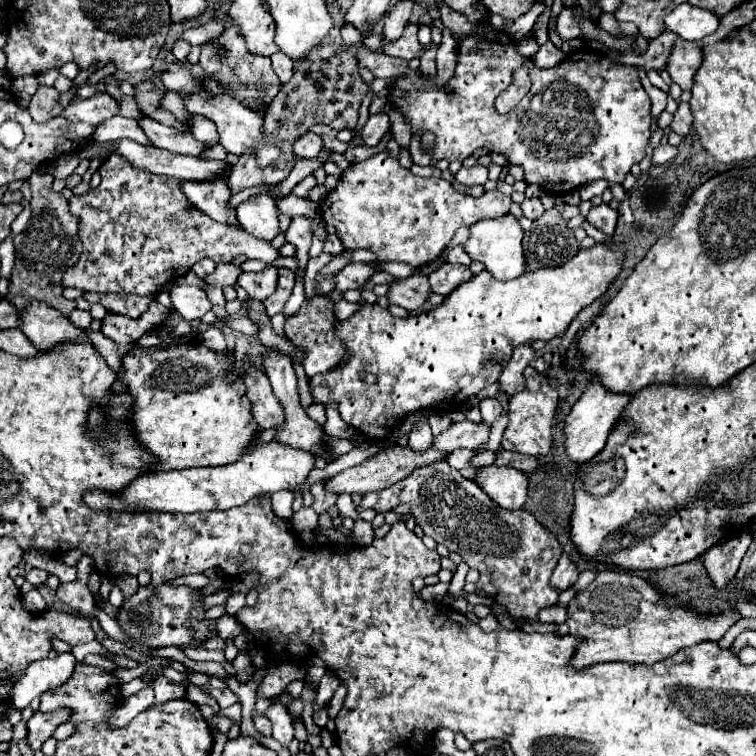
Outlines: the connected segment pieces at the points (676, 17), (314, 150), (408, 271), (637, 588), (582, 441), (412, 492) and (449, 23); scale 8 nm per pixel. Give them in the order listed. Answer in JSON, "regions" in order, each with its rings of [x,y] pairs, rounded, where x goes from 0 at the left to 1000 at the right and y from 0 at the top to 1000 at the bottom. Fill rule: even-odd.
{"regions":[[[[902,4],[881,22],[881,38],[897,44],[907,54],[926,54],[934,46],[942,46],[952,33],[952,22],[942,15]]],[[[405,173],[405,179],[399,179],[399,184],[389,187],[389,202],[402,210],[415,210],[415,208],[421,208],[426,192],[429,192],[426,181],[421,181],[413,173]]],[[[497,347],[497,353],[528,369],[537,369],[545,365],[550,357],[550,354],[540,349],[528,347]]],[[[799,755],[791,758],[788,766],[778,774],[778,779],[765,782],[762,790],[751,798],[751,829],[754,829],[754,840],[767,845],[767,853],[762,856],[754,880],[762,885],[772,885],[788,877],[802,877],[802,874],[831,874],[831,877],[870,877],[881,869],[889,869],[894,861],[921,853],[926,848],[950,848],[955,845],[955,840],[966,832],[966,827],[971,827],[979,819],[979,811],[966,808],[966,811],[955,811],[947,819],[931,819],[926,813],[921,813],[918,808],[894,803],[886,806],[884,800],[878,800],[878,795],[873,792],[870,782],[854,771],[852,766],[828,758],[828,755]]],[[[791,504],[778,507],[770,525],[757,536],[754,546],[746,554],[743,570],[746,570],[746,599],[749,599],[749,604],[759,612],[772,612],[772,610],[783,607],[791,597],[796,597],[810,562],[815,560],[815,554],[820,552],[820,546],[831,530],[833,530],[831,522],[807,520]]],[[[590,610],[571,612],[550,620],[542,634],[487,655],[479,668],[497,676],[519,676],[526,665],[540,665],[550,692],[577,718],[587,718],[595,729],[611,734],[611,739],[635,755],[635,766],[627,774],[616,774],[619,784],[643,782],[656,798],[672,803],[683,819],[712,819],[712,808],[728,803],[738,792],[738,782],[725,774],[725,766],[743,734],[743,724],[728,702],[722,702],[698,676],[669,676],[659,671],[627,636],[606,628]]],[[[585,5],[581,17],[583,28],[591,37],[594,37],[597,46],[602,53],[618,48],[626,38],[626,34],[623,34],[611,19],[597,13],[590,5]]]]}

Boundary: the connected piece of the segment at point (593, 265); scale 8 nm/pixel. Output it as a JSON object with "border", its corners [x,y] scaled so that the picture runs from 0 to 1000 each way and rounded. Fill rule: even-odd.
{"border":[[[786,324],[783,329],[767,329],[767,335],[743,353],[712,356],[677,372],[656,372],[646,358],[638,358],[606,377],[582,403],[556,417],[519,419],[508,406],[481,403],[463,422],[447,425],[442,438],[447,438],[447,448],[452,448],[463,472],[447,480],[447,485],[439,485],[439,491],[410,499],[413,530],[426,536],[444,533],[454,557],[489,583],[505,583],[516,575],[521,560],[548,544],[563,544],[579,533],[601,536],[630,525],[635,515],[659,504],[683,456],[701,456],[712,448],[728,451],[743,443],[772,406],[802,388],[820,358],[820,348],[823,335],[812,324]]]}

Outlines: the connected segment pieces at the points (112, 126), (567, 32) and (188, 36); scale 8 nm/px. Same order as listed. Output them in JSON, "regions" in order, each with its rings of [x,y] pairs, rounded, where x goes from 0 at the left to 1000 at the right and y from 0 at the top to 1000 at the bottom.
{"regions":[[[[159,152],[132,163],[127,168],[124,179],[122,179],[122,187],[138,189],[138,187],[153,187],[153,184],[164,184],[164,181],[177,184],[177,187],[183,187],[188,192],[201,192],[177,157],[167,157],[167,155],[159,155]]],[[[746,9],[743,17],[738,20],[738,25],[735,25],[735,41],[738,41],[743,54],[759,54],[759,52],[770,49],[770,41],[767,41],[765,30],[759,28],[754,9]]],[[[275,28],[263,36],[245,40],[238,52],[249,54],[254,61],[265,61],[288,49],[296,41],[298,33],[295,28]]]]}

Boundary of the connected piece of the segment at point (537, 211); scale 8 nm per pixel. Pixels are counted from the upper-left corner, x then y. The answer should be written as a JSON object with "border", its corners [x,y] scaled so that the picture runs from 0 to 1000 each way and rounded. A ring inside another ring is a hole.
{"border":[[[693,263],[693,269],[688,274],[693,279],[693,287],[698,287],[698,290],[712,290],[720,282],[714,263]]]}

